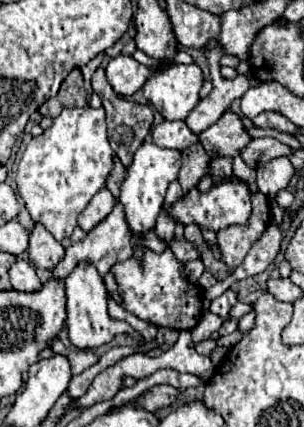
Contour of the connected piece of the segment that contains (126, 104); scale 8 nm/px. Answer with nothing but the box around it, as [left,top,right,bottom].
[93,67,153,167]

